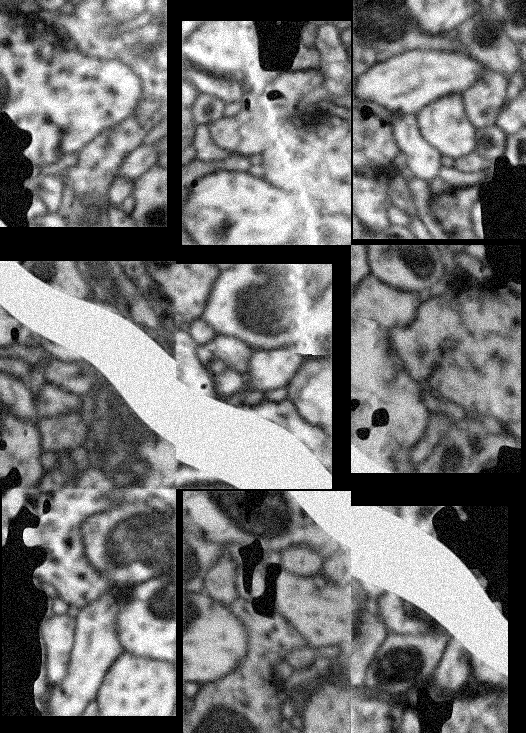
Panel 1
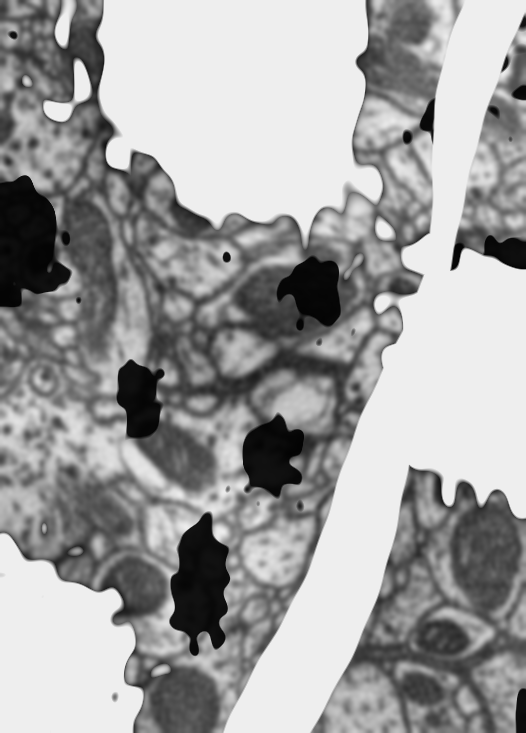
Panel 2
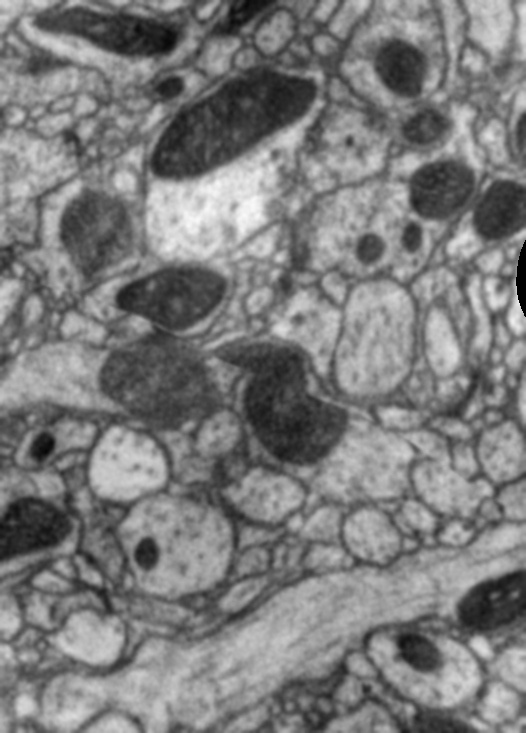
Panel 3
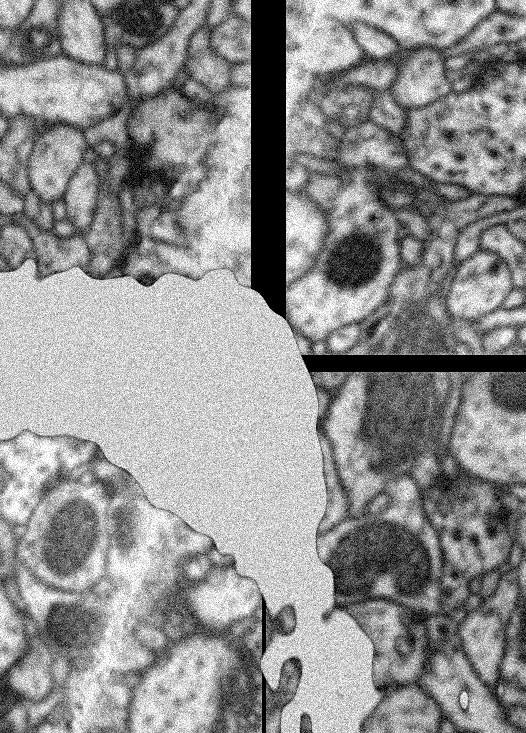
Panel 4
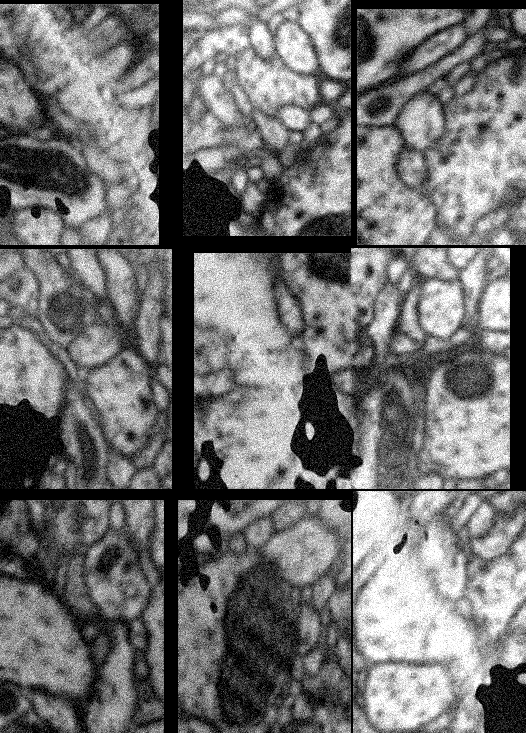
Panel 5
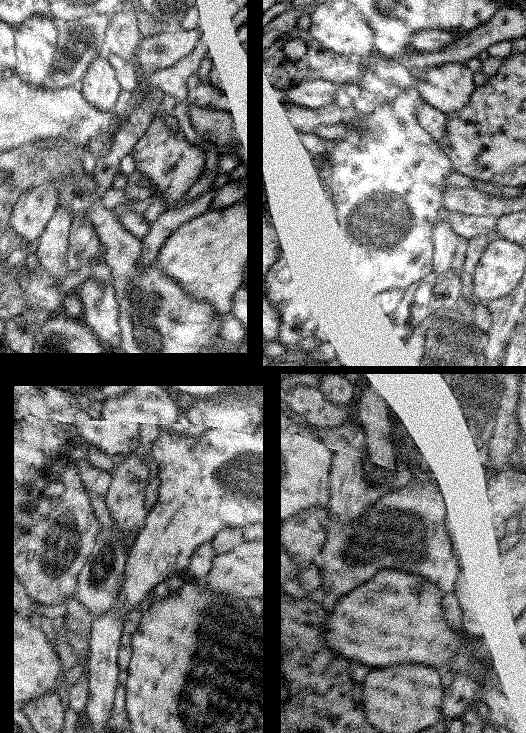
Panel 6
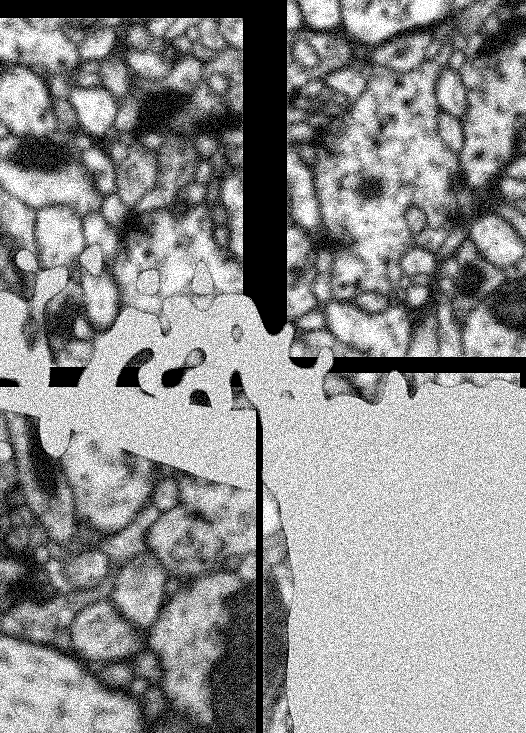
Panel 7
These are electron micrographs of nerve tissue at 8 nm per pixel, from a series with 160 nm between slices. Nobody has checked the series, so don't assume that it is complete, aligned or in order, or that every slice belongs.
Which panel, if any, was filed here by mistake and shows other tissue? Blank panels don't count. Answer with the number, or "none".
3

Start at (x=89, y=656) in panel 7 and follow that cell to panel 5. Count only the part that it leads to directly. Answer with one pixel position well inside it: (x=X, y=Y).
(x=112, y=574)

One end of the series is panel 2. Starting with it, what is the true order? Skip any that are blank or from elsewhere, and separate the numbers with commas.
2, 1, 4, 6, 5, 7

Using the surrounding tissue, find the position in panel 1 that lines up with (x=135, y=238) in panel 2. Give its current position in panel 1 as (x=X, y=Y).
(x=138, y=217)

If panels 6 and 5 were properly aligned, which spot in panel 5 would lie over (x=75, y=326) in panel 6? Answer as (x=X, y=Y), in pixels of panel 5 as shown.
(x=108, y=322)

